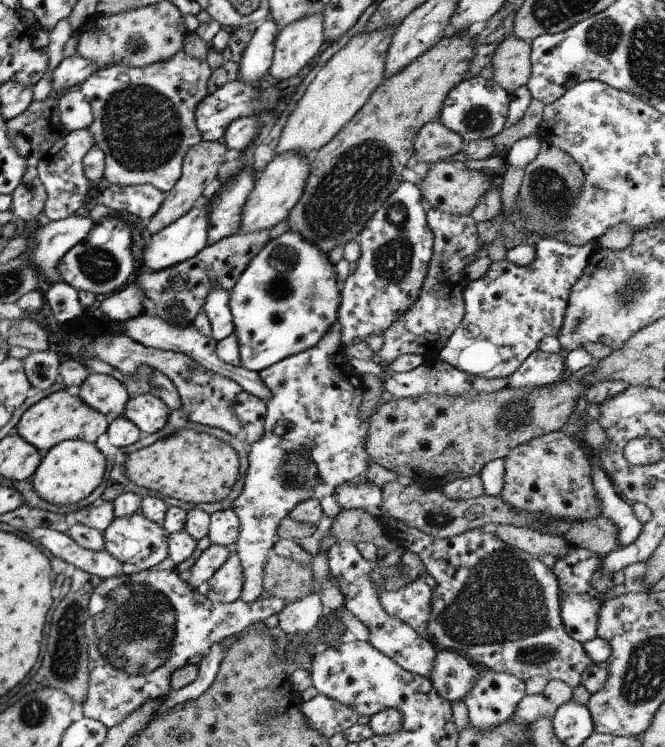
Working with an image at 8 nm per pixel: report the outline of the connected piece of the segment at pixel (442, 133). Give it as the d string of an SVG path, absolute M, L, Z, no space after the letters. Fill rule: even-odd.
M426 122L413 138L414 154L419 162L436 163L463 149L464 140L437 122Z

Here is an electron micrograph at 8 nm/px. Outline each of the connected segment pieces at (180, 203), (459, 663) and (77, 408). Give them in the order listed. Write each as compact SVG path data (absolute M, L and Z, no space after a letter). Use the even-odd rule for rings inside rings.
M200 140L195 146L191 146L185 153L182 160L181 174L177 178L177 182L173 185L171 190L164 193L164 199L159 206L159 210L147 220L145 230L151 235L155 234L158 230L169 226L171 222L175 222L182 214L193 208L196 198L201 196L206 186L215 180L219 166L225 162L225 144L222 140L215 140L215 142L207 142L207 140Z
M436 650L427 678L433 692L445 701L463 702L471 692L481 668L453 650Z
M62 387L47 394L21 414L16 424L16 434L31 446L35 446L35 450L44 454L55 444L67 439L79 438L85 442L95 442L99 434L106 432L107 425L107 419L103 414L89 408L79 400L78 395L68 394Z

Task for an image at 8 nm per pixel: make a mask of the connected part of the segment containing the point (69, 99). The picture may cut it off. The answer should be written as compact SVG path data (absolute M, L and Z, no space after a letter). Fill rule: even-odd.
M71 88L56 97L59 122L63 130L85 129L93 120L91 107L78 88Z

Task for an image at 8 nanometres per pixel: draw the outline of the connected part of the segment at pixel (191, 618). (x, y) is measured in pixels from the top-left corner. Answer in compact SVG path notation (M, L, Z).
M179 568L170 570L145 570L127 576L114 576L99 580L93 588L87 605L87 620L83 625L87 638L87 692L81 703L82 714L101 722L106 728L117 726L133 710L147 700L163 698L169 691L169 678L183 666L195 666L207 656L213 644L227 636L235 636L253 622L263 622L267 616L277 614L286 602L262 594L253 602L235 599L230 603L211 602L205 595L191 588L177 575Z

